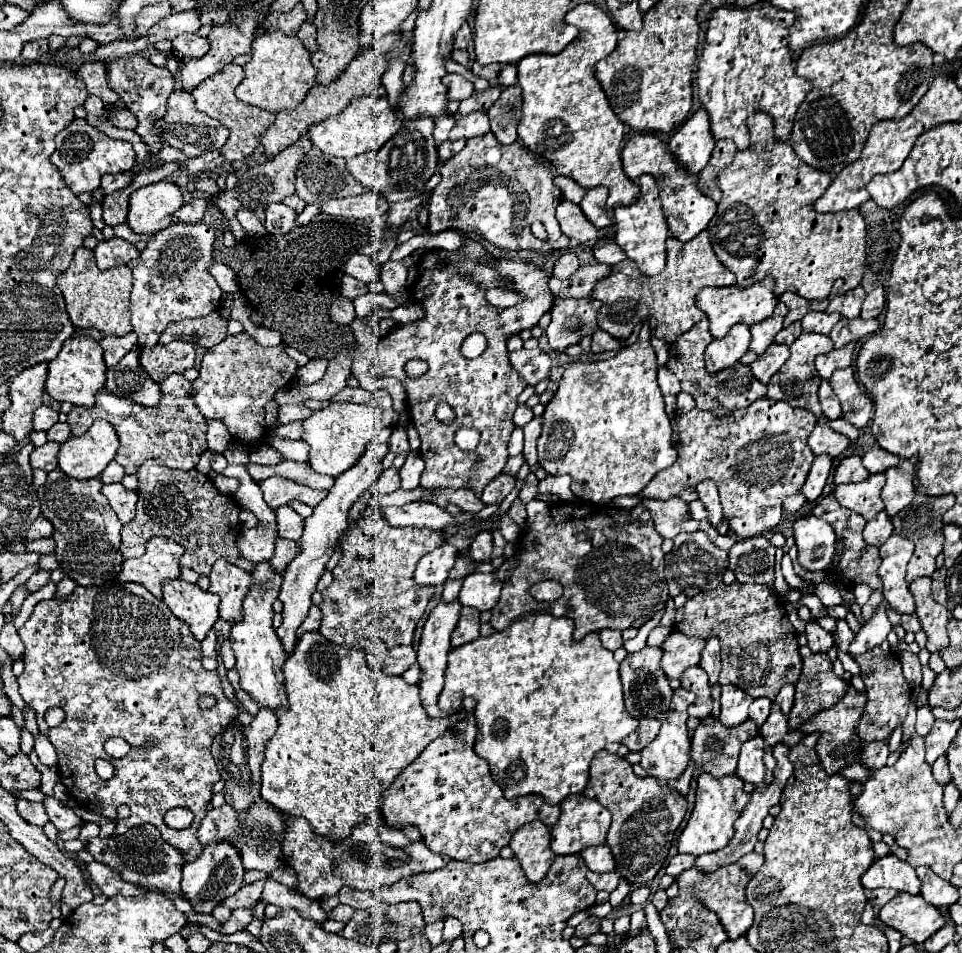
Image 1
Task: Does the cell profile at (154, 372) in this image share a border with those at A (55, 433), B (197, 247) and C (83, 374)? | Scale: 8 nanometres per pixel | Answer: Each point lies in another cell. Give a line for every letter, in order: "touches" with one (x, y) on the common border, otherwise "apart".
A: apart
B: touches (148, 346)
C: apart

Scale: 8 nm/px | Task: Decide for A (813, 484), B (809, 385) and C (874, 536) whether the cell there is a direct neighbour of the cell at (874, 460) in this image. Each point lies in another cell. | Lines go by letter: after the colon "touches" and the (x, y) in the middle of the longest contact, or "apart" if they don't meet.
A: apart
B: apart
C: apart

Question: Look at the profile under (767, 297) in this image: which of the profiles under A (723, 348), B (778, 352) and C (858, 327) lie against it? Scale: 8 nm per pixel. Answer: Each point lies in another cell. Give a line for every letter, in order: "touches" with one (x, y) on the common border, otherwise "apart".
A: touches (730, 329)
B: apart
C: apart

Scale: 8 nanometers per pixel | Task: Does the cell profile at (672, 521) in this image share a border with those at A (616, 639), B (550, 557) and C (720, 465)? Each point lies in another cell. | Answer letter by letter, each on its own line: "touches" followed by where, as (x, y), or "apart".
A: apart
B: touches (651, 520)
C: touches (661, 499)

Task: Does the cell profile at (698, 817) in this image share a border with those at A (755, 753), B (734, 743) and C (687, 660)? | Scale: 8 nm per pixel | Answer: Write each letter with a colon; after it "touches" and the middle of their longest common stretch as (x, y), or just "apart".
A: touches (739, 777)
B: touches (717, 778)
C: apart

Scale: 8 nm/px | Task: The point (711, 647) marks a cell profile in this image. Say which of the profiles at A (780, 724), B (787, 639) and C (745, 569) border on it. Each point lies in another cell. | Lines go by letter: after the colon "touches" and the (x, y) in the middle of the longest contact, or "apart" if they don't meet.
A: apart
B: touches (719, 653)
C: apart

